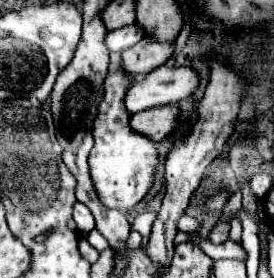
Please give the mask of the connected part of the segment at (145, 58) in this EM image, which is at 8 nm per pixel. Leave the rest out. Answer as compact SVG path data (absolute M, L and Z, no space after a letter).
M148 35L122 53L122 67L132 75L146 75L152 69L164 65L174 55L174 51L174 41L158 41Z

